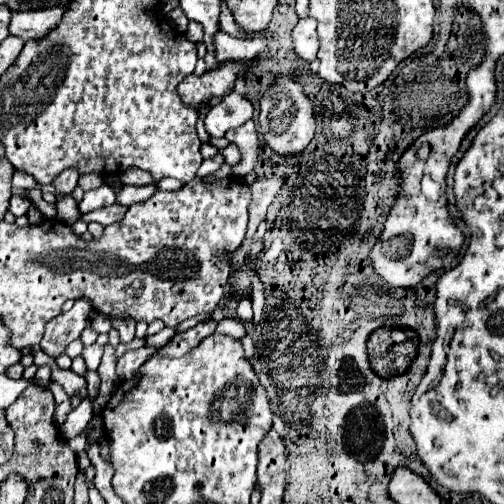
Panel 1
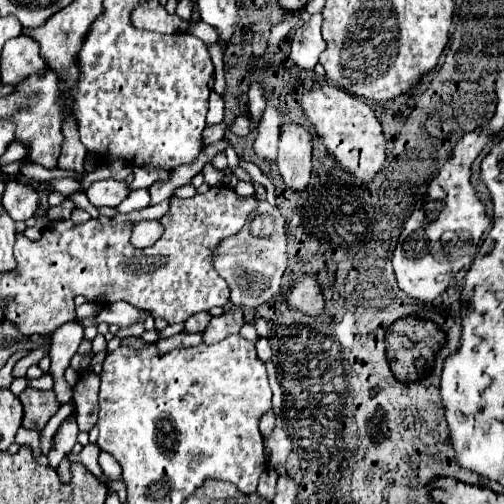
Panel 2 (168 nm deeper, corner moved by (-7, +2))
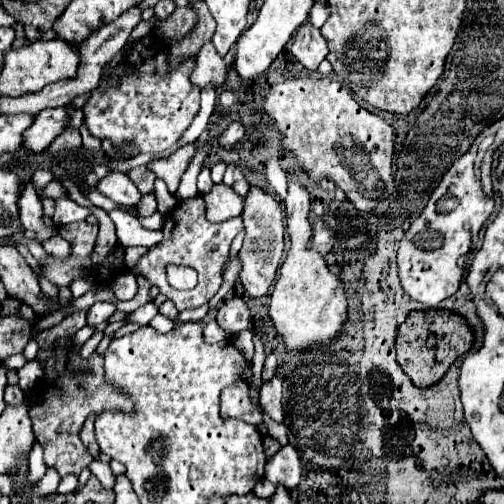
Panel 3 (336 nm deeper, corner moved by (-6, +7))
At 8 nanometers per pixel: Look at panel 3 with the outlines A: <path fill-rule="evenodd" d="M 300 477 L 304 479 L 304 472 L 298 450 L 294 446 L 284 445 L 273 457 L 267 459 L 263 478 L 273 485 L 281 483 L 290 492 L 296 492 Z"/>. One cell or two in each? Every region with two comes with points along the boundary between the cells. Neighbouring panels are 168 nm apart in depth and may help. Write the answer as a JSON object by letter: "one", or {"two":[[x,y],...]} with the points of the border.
{"A":"one"}

